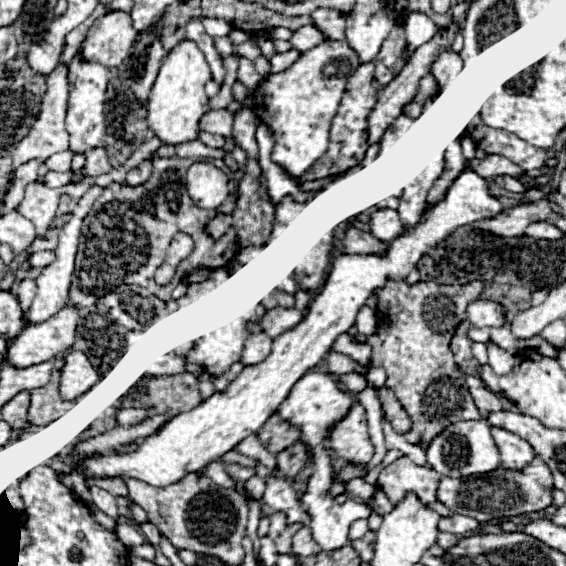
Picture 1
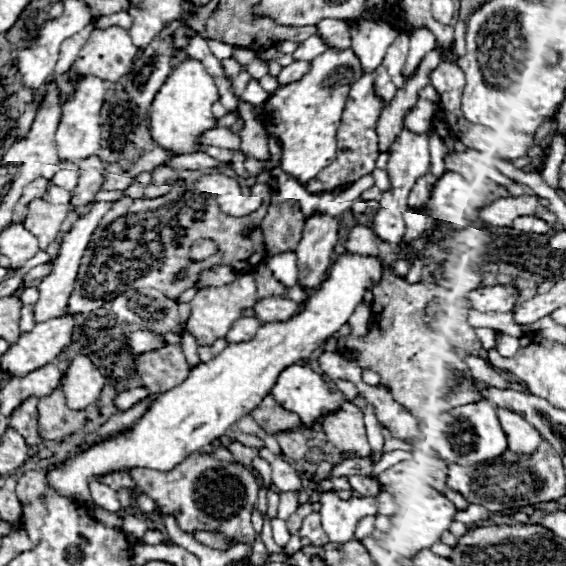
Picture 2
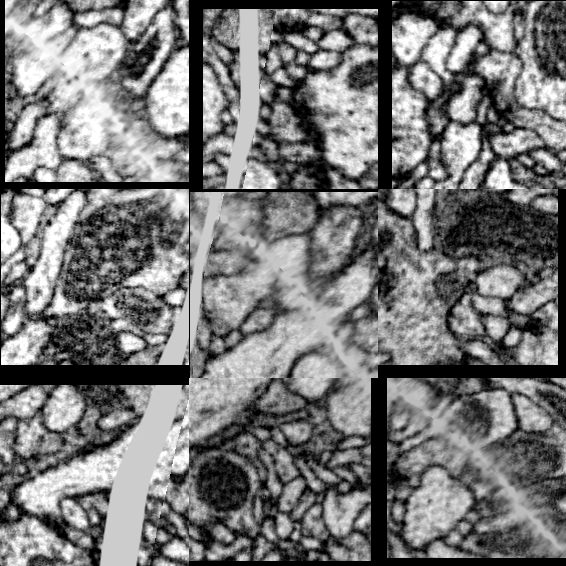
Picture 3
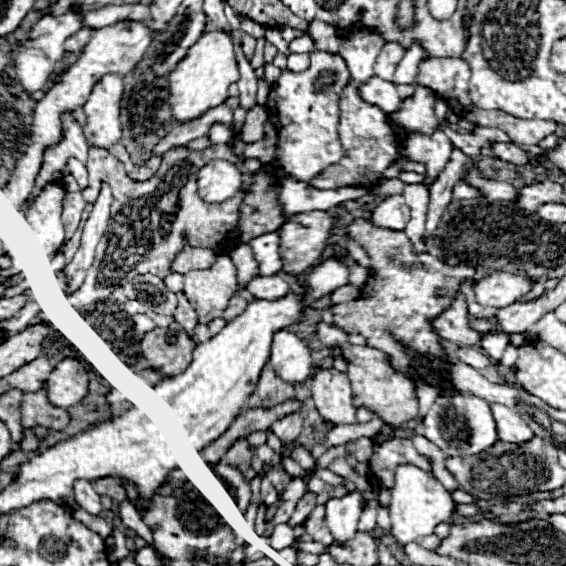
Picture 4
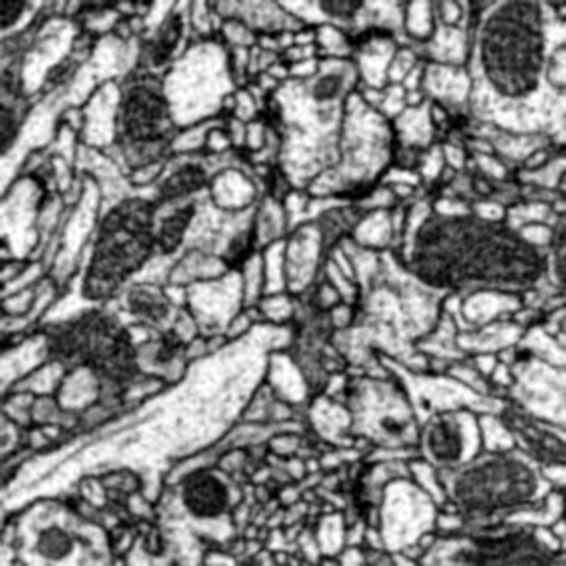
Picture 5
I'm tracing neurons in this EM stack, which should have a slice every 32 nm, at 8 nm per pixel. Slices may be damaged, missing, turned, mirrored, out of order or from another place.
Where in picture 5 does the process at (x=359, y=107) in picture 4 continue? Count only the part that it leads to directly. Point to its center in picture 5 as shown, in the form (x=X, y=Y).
(x=368, y=142)

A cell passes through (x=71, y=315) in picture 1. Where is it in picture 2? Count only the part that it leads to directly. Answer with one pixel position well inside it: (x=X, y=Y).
(x=45, y=341)

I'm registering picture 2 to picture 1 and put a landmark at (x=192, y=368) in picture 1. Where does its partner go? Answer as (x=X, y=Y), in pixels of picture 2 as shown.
(x=178, y=342)

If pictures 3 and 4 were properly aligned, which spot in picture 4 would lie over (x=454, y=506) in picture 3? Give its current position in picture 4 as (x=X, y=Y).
(x=432, y=509)

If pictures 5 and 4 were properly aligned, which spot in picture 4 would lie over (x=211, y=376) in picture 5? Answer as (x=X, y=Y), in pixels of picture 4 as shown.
(x=217, y=359)

